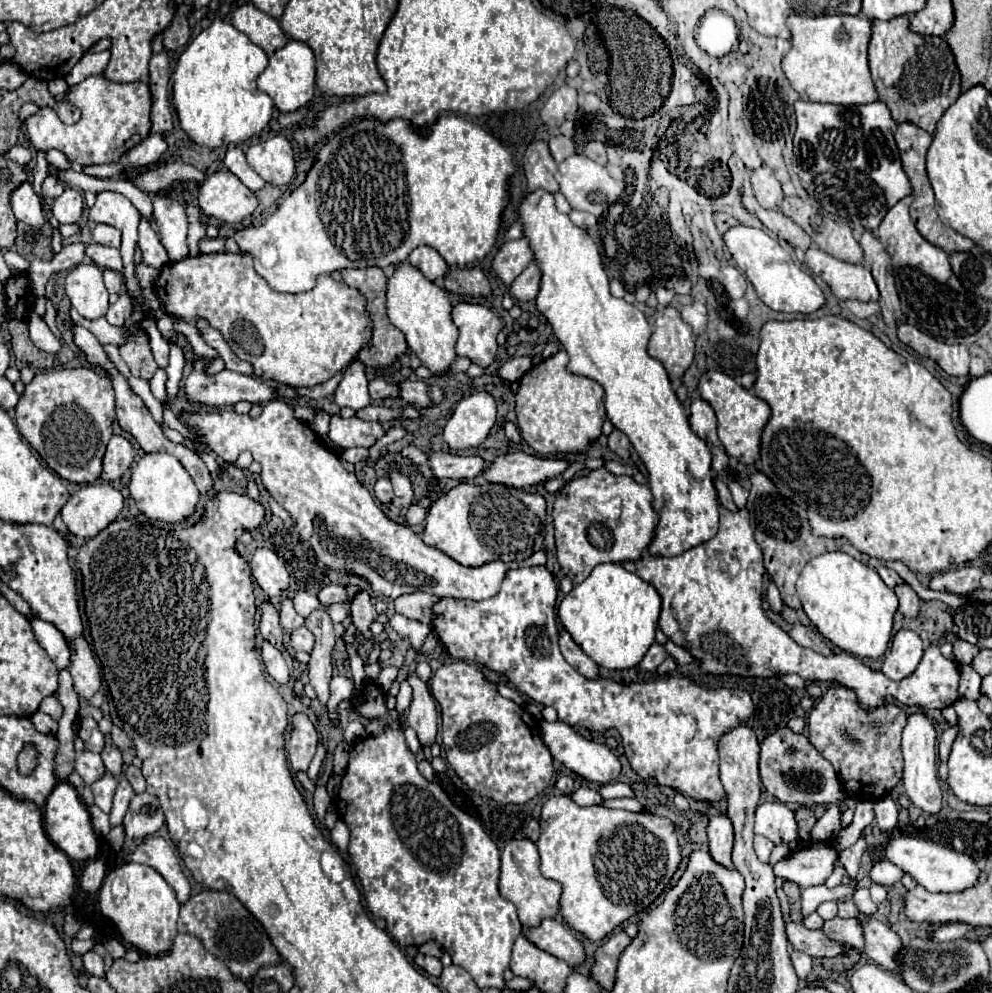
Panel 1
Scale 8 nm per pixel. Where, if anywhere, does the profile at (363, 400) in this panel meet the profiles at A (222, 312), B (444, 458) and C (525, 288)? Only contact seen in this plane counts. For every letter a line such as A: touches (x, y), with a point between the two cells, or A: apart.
A: touches (348, 365)
B: apart
C: apart

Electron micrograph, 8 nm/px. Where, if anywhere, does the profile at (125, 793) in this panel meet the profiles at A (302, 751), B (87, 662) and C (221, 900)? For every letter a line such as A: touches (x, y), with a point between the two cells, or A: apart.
A: apart
B: apart
C: apart

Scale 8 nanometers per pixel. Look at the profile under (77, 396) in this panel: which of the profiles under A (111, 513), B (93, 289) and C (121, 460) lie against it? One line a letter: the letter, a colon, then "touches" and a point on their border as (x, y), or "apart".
A: touches (89, 483)
B: apart
C: touches (102, 458)

